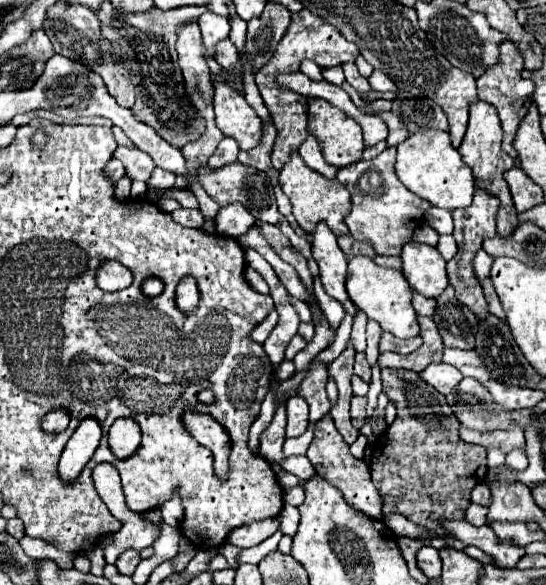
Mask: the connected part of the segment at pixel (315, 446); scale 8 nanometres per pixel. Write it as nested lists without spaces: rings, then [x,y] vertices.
[[[330,414],[325,415],[316,423],[314,439],[306,456],[314,466],[316,474],[324,480],[328,480],[332,486],[338,486],[342,490],[344,498],[348,498],[348,502],[352,502],[354,508],[362,510],[364,514],[370,514],[372,518],[378,518],[382,514],[382,496],[378,494],[376,486],[370,480],[370,470],[368,470],[366,462],[358,460],[350,454],[350,446],[344,442],[344,438],[334,428]]]

